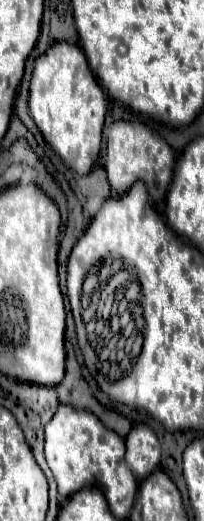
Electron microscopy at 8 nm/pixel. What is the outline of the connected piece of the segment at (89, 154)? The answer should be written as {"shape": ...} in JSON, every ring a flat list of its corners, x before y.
{"shape":[[59,41,35,61,29,87,29,111,51,149,81,177,89,175,95,159,99,159,107,97,77,45]]}

